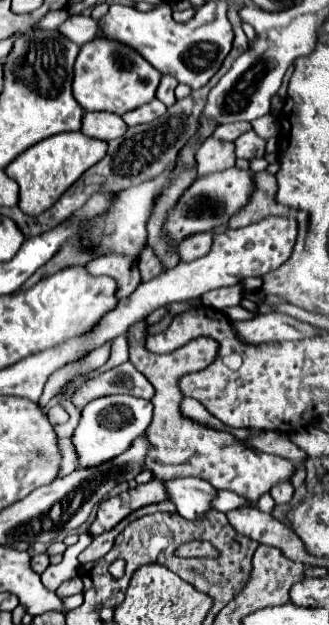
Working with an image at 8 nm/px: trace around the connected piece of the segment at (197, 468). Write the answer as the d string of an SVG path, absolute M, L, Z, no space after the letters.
M143 320L139 324L134 324L127 333L129 361L143 376L147 376L147 380L157 390L155 398L151 400L155 406L155 416L153 416L151 426L145 430L149 452L147 452L147 462L143 464L143 470L149 470L153 478L159 478L159 480L195 476L195 478L203 478L211 482L219 490L217 498L213 500L215 502L213 508L219 512L229 512L243 506L255 506L253 502L257 502L261 494L269 492L277 482L291 478L295 464L287 462L285 458L259 452L253 446L239 442L233 434L225 430L213 430L185 418L179 412L179 402L183 394L177 386L177 380L183 374L189 374L191 370L203 370L207 364L211 364L211 360L217 356L217 344L215 340L211 342L211 338L197 338L171 354L159 356L145 350L147 329L146 321Z

